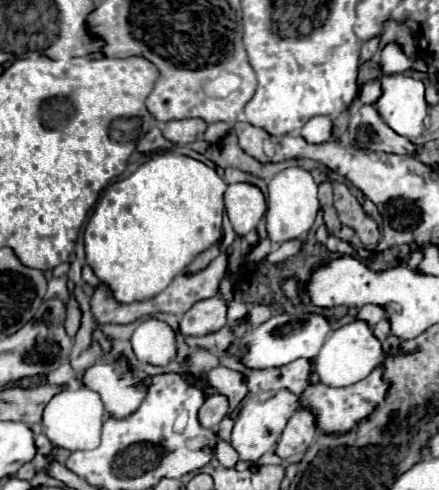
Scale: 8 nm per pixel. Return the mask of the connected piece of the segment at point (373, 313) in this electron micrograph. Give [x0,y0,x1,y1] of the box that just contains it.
[355,306,383,328]

